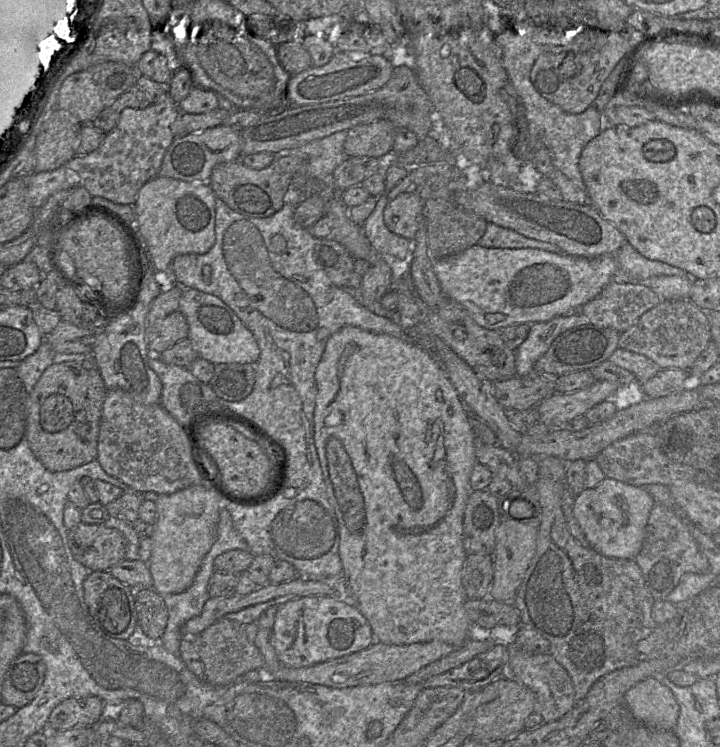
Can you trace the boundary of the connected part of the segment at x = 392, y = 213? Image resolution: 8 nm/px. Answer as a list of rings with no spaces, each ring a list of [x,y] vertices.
[[[418,192],[399,194],[384,209],[385,225],[392,233],[413,242],[420,227],[424,203]]]

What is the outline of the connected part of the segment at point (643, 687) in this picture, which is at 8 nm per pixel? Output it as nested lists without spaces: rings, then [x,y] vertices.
[[[655,678],[632,687],[623,703],[637,720],[653,729],[674,731],[678,722],[679,705],[672,691]]]

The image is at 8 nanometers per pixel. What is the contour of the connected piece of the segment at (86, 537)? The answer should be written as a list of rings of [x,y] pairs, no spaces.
[[[81,522],[68,531],[68,544],[73,557],[90,571],[109,571],[125,559],[124,536],[103,524]]]

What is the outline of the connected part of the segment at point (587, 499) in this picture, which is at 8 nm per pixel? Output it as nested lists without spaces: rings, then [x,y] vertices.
[[[608,477],[594,488],[585,488],[575,498],[574,517],[590,547],[601,555],[635,560],[643,547],[650,512],[655,505],[644,487],[632,486]]]

